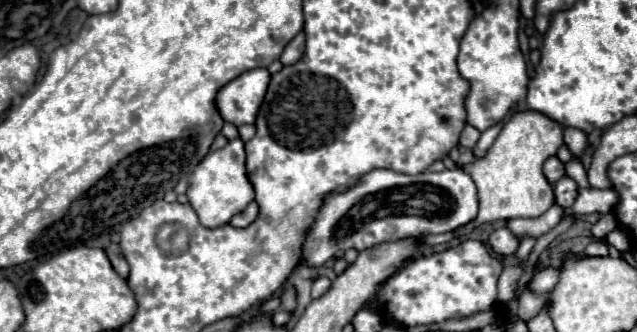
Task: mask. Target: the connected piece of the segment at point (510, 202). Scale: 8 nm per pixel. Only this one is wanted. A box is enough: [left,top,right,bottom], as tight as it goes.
[460,110,562,234]

